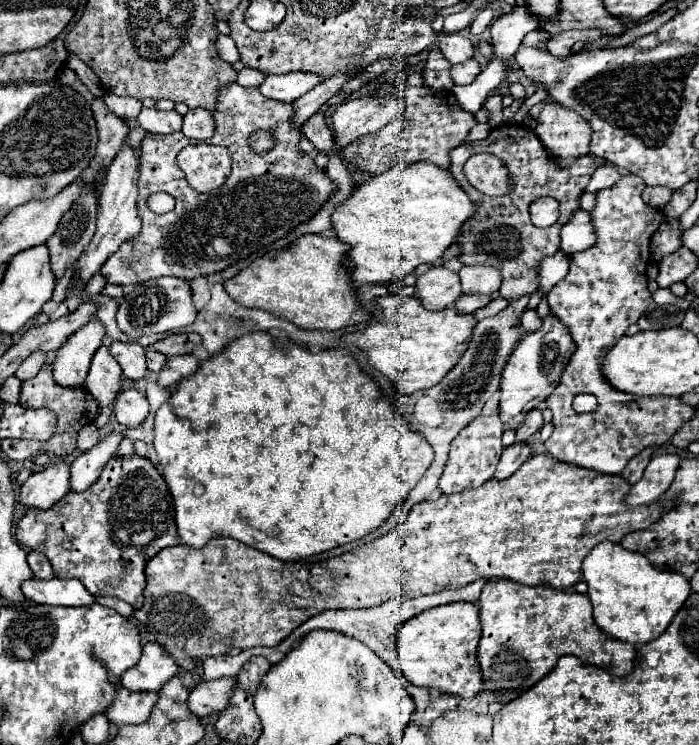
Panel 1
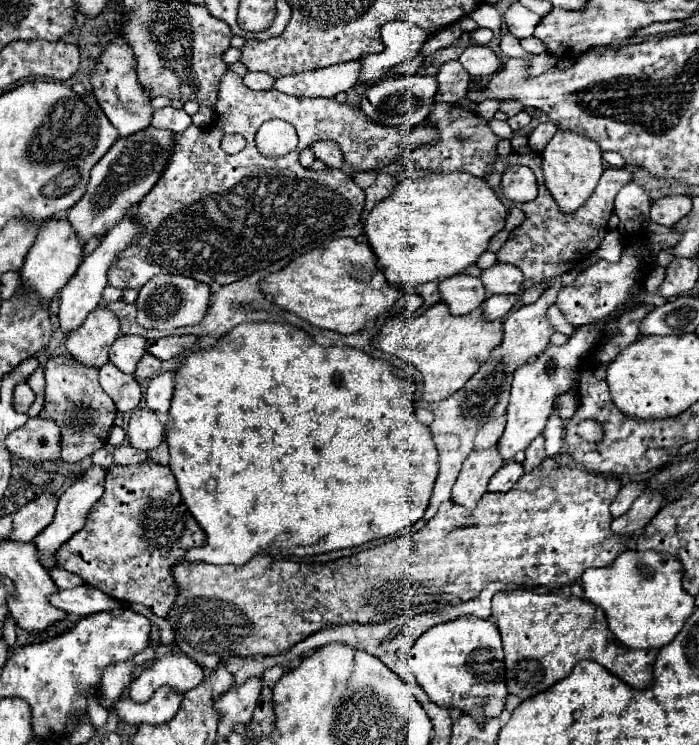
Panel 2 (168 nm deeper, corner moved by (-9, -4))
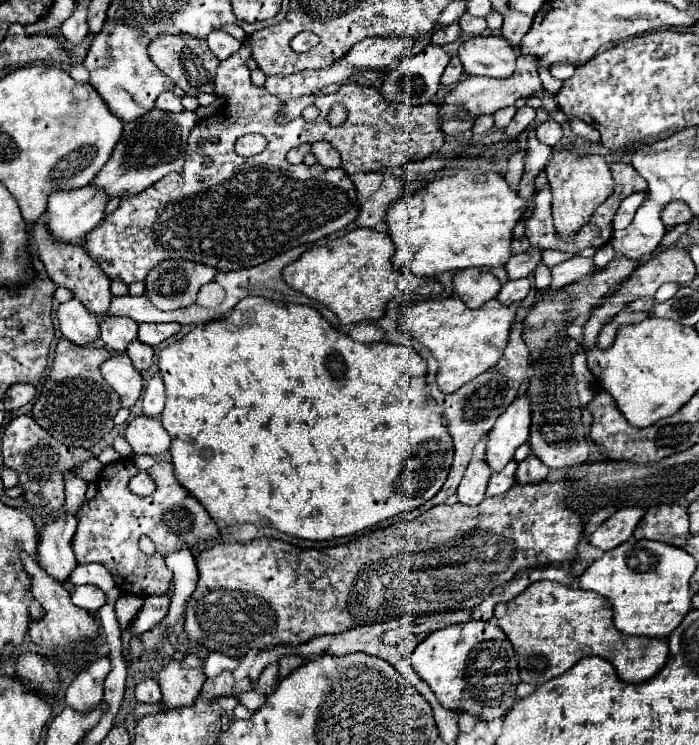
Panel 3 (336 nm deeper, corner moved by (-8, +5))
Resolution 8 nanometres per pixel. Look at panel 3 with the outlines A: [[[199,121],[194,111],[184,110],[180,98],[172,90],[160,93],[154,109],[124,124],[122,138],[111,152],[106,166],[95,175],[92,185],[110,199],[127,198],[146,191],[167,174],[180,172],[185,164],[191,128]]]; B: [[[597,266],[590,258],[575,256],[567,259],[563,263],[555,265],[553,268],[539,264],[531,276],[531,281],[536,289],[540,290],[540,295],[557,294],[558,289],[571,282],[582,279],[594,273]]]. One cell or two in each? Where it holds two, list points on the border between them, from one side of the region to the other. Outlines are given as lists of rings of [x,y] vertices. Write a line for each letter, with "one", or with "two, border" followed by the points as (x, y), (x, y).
A: two, border (155, 108), (171, 112), (181, 112), (184, 110)
B: two, border (551, 268), (550, 282), (545, 289), (540, 291)

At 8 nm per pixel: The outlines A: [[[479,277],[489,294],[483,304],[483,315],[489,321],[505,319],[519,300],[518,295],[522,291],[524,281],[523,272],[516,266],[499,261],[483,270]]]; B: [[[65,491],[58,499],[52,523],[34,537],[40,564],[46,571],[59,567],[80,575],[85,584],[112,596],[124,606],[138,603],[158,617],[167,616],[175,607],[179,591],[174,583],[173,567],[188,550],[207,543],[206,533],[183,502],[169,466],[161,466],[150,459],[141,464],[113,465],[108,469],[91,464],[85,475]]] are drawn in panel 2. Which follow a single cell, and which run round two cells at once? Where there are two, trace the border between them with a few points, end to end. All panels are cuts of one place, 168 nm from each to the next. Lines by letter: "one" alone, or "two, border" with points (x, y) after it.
A: two, border (489, 295), (515, 294), (517, 296)
B: two, border (107, 469), (103, 491), (93, 503), (83, 526), (57, 550), (55, 556), (58, 566)

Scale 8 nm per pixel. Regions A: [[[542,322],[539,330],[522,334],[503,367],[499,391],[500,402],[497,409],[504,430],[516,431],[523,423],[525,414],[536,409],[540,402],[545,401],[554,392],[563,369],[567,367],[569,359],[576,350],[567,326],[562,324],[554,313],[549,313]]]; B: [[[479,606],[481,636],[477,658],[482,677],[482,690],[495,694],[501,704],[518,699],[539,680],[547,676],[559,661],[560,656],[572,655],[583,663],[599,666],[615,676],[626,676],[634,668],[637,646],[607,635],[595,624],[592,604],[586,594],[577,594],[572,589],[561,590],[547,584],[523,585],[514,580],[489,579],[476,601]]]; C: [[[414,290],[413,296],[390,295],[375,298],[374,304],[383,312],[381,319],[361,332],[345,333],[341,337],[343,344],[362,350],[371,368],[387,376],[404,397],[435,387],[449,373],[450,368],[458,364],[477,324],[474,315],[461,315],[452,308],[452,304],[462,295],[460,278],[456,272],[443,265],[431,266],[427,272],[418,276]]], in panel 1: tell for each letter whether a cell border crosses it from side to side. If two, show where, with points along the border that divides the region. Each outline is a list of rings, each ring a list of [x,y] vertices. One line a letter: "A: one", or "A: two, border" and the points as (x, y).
A: one
B: one
C: two, border (414, 295), (423, 306), (430, 310), (443, 309), (447, 306), (451, 307)

